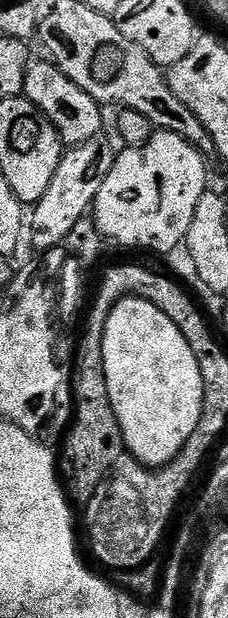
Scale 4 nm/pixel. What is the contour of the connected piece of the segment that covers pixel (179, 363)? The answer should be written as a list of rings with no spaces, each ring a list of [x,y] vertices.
[[[141,296],[121,298],[116,304],[116,308],[112,308],[112,312],[108,316],[108,324],[104,328],[103,362],[104,376],[108,380],[108,396],[112,400],[116,420],[120,424],[122,435],[126,441],[126,450],[147,468],[169,466],[172,459],[184,448],[184,444],[188,444],[192,432],[196,432],[196,424],[200,424],[202,419],[202,403],[206,401],[206,389],[204,380],[200,376],[200,364],[196,360],[192,348],[188,348],[188,340],[184,340],[184,332],[180,332],[180,328],[176,328],[176,324],[172,324],[172,320],[168,320],[168,316],[164,316],[164,312],[160,312],[160,308],[156,308],[156,304],[152,304],[149,298]]]

